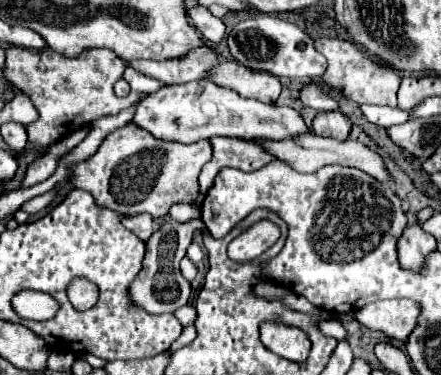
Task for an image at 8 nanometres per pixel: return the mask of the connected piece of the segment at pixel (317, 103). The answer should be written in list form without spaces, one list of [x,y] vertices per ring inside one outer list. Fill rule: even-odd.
[[[309,81],[303,85],[301,89],[301,95],[299,95],[301,103],[315,109],[315,111],[331,111],[331,109],[337,109],[337,103],[323,91],[321,83],[315,83],[315,81]]]

